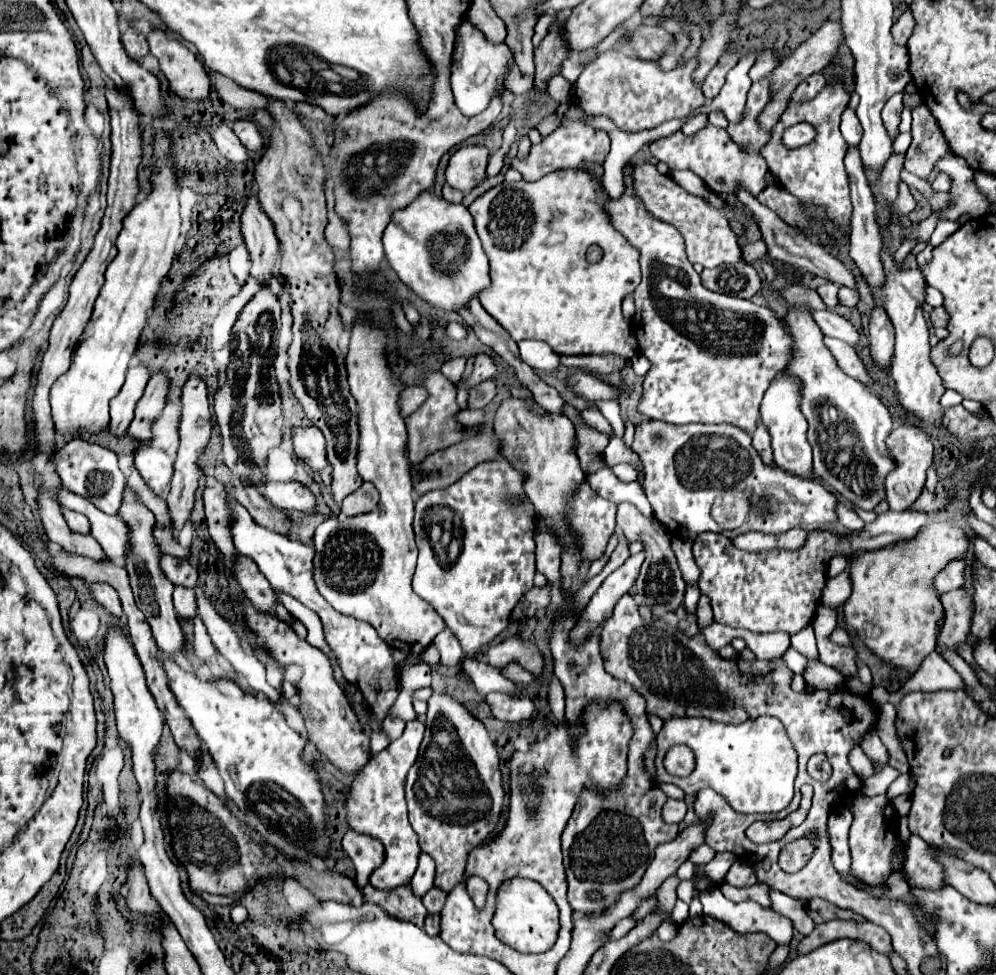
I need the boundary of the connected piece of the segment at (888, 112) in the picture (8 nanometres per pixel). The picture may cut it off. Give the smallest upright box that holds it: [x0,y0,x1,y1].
[883,94,903,138]

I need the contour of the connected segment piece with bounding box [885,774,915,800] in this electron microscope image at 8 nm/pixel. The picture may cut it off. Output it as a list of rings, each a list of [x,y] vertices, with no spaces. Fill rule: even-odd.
[[[901,774],[891,786],[889,786],[889,790],[887,790],[887,800],[893,800],[893,798],[897,798],[897,796],[901,796],[901,794],[911,794],[913,792],[913,788],[915,788],[915,782],[911,780],[911,776],[909,774]]]

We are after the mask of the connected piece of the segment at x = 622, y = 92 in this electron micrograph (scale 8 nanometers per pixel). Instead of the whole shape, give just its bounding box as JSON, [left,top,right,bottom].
[573,52,705,132]

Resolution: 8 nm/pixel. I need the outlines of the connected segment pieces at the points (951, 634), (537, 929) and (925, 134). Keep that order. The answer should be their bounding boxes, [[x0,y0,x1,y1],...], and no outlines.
[[941,588,971,650],[493,878,559,952],[903,104,951,178]]

